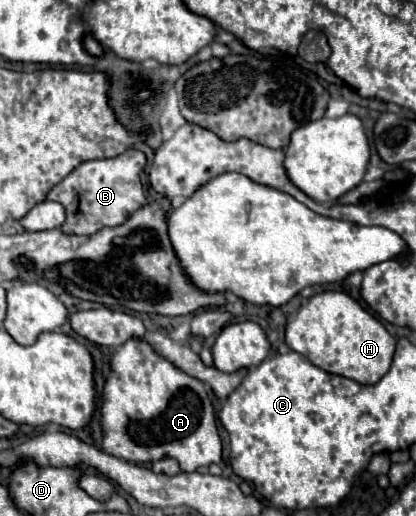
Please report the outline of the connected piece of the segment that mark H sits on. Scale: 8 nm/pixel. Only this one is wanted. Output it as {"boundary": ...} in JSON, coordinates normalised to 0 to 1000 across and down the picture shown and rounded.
{"boundary":[[[774,566],[721,593],[707,620],[688,632],[688,667],[697,678],[736,690],[788,725],[827,729],[865,744],[904,744],[938,713],[952,659],[913,620],[880,605],[827,566]]]}

